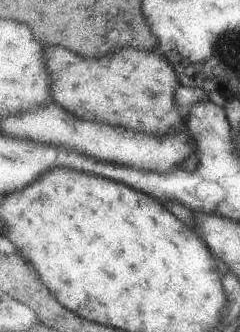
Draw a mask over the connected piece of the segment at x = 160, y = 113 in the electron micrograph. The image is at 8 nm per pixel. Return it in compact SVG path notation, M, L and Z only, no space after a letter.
M52 45L48 47L48 67L53 82L53 100L84 119L166 135L174 131L174 127L186 125L187 109L184 106L180 109L176 103L176 91L183 85L176 66L160 53L158 49L140 51L136 47L126 47L102 59L86 59L66 47Z

